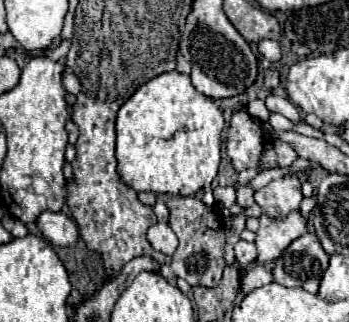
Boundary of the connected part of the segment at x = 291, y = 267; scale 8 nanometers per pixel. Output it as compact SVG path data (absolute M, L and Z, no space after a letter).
M315 233L295 239L273 265L273 279L283 287L303 287L317 293L319 281L329 267L329 255L323 251Z

